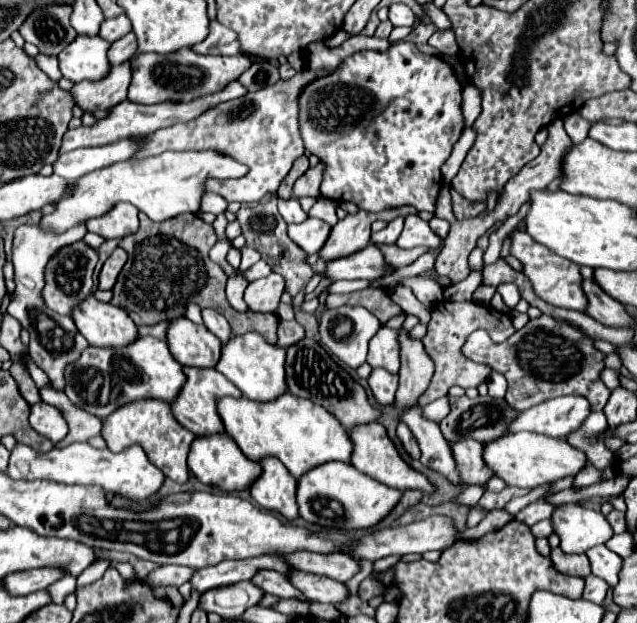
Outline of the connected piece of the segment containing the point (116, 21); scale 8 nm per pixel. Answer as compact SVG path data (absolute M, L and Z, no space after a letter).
M117 16L117 18L105 20L105 22L101 24L99 36L101 36L103 40L107 40L107 42L115 42L115 40L123 38L129 30L131 30L129 18L127 18L127 16Z

